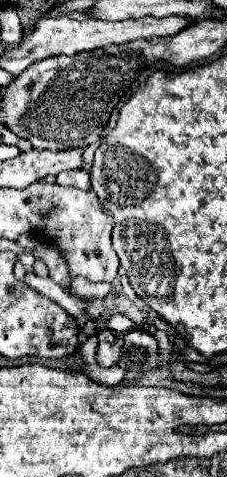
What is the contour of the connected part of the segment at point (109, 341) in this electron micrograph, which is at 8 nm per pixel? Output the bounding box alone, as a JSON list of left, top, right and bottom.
[96,329,120,367]

